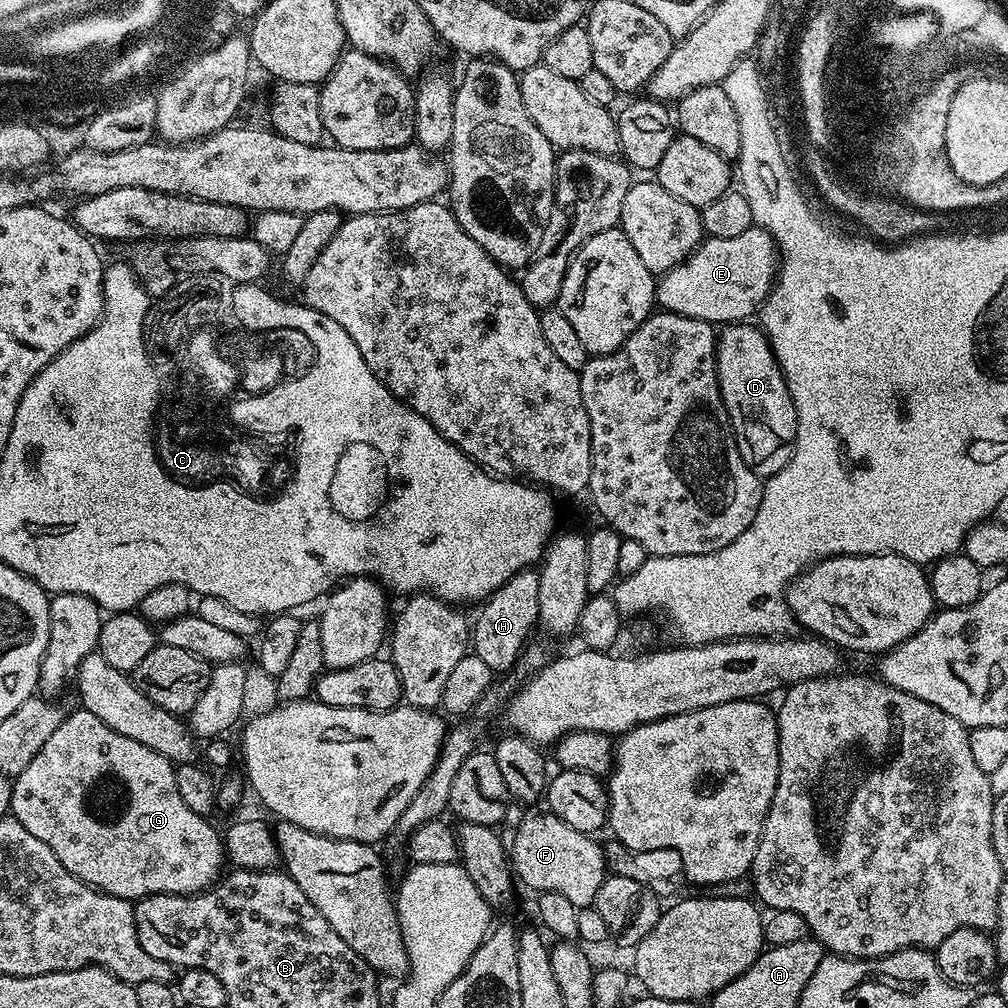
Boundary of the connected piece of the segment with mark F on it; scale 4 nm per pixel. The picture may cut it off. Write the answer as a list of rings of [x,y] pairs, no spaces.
[[[525,815],[511,833],[510,863],[519,883],[521,880],[526,887],[533,888],[536,894],[562,894],[578,909],[595,905],[598,890],[610,872],[603,847],[599,843],[596,845],[589,833],[574,830],[574,826],[566,826],[566,822],[557,816],[543,815]]]

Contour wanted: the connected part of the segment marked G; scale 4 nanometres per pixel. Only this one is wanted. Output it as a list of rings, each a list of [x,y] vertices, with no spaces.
[[[83,710],[69,711],[64,717],[62,726],[58,726],[58,730],[54,730],[54,734],[50,734],[50,738],[46,738],[46,746],[42,746],[42,750],[38,750],[38,754],[34,754],[30,766],[26,766],[26,770],[22,770],[14,777],[10,812],[18,822],[22,822],[22,826],[26,826],[26,830],[30,830],[30,834],[34,834],[34,838],[46,842],[46,846],[50,846],[50,850],[54,850],[58,862],[62,862],[62,866],[66,866],[66,870],[70,870],[70,874],[74,874],[91,888],[99,888],[108,896],[117,896],[123,900],[135,902],[144,896],[153,896],[154,894],[191,896],[217,883],[222,875],[220,867],[226,864],[224,841],[218,828],[216,832],[215,826],[211,824],[211,819],[194,814],[194,810],[190,810],[190,806],[186,806],[186,802],[182,802],[182,794],[178,794],[176,769],[172,761],[167,760],[162,754],[158,754],[158,750],[150,750],[150,746],[142,746],[142,742],[134,742],[134,738],[126,738],[126,734],[118,734],[118,730],[110,730],[110,726],[98,722],[98,718],[94,718],[94,714]]]

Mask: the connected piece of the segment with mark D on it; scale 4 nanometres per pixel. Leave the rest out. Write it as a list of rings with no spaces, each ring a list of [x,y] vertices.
[[[737,322],[727,325],[719,333],[716,342],[716,377],[728,421],[732,424],[733,434],[736,435],[736,445],[746,466],[750,466],[755,476],[773,476],[786,466],[786,462],[790,462],[792,452],[796,448],[796,411],[770,342],[755,323]]]

